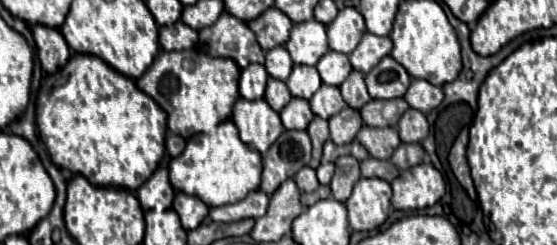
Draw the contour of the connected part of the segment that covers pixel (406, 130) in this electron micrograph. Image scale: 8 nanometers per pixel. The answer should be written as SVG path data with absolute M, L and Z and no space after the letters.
M408 109L398 123L398 133L404 143L420 143L428 135L428 121L424 113Z

